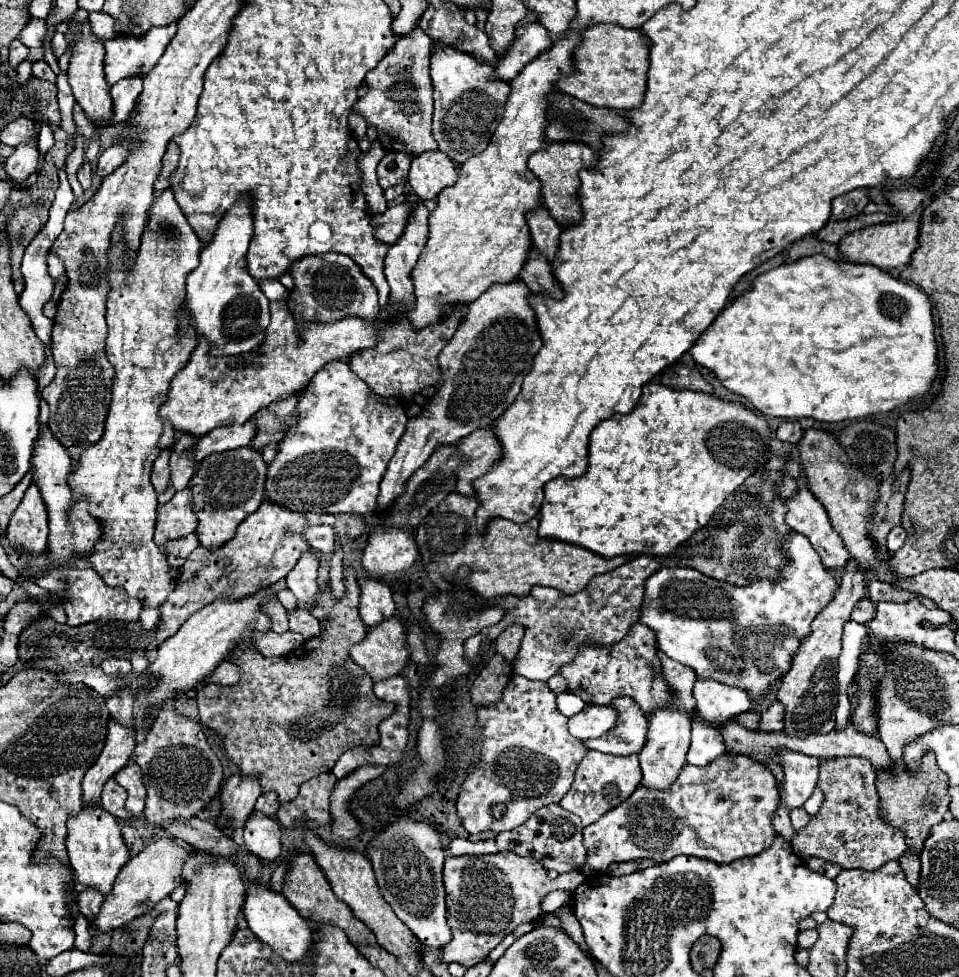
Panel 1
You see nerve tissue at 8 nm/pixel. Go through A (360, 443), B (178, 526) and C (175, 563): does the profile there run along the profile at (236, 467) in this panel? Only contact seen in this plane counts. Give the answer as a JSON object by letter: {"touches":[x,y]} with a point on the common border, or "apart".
{"A":{"touches":[264,482]},"B":{"touches":[192,509]},"C":{"touches":[197,538]}}

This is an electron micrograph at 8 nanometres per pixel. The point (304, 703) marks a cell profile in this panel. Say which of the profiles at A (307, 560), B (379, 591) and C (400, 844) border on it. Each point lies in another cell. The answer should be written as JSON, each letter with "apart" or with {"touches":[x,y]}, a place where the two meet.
{"A":{"touches":[315,598]},"B":{"touches":[358,604]},"C":"apart"}

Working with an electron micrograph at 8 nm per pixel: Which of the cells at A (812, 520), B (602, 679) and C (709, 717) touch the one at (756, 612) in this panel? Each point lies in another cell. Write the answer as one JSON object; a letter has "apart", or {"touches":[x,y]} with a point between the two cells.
{"A":{"touches":[813,548]},"B":{"touches":[652,633]},"C":{"touches":[727,684]}}

